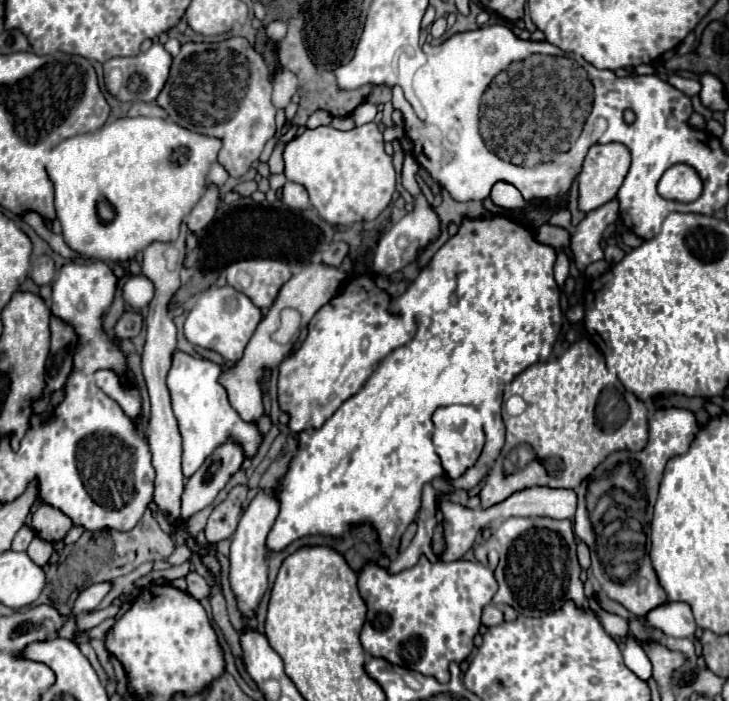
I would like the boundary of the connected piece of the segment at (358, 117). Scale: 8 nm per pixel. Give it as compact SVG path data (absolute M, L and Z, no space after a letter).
M363 101L363 103L351 113L351 119L353 119L357 125L363 125L363 123L367 123L367 121L373 121L375 113L377 113L377 107L375 107L373 103L369 103L369 101Z

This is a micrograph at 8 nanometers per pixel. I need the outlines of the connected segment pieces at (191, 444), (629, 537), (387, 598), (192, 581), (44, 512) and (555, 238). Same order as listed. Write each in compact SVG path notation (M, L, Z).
M181 351L173 353L173 365L167 375L167 387L171 393L173 413L179 421L179 431L183 437L183 475L187 479L203 465L207 455L211 455L217 445L227 441L227 437L241 441L245 447L245 455L255 455L261 441L257 425L245 423L231 407L225 389L217 383L219 375L221 367L213 361L207 361L203 357L191 357Z
M669 407L669 409L657 409L653 413L653 417L649 419L649 441L645 445L645 449L641 451L615 451L611 453L599 467L597 471L587 479L587 489L583 491L585 495L589 495L583 501L585 505L589 501L593 501L593 497L601 497L603 495L603 505L591 503L589 507L585 507L585 519L575 519L573 529L577 533L579 539L583 539L589 549L591 549L591 569L595 579L599 581L603 593L613 599L619 601L627 611L631 611L635 617L643 617L647 611L651 611L653 607L661 605L667 601L665 597L665 589L661 589L659 581L657 581L657 573L649 561L649 525L651 525L651 517L653 517L653 505L657 501L657 489L659 489L659 481L665 469L665 463L669 461L669 457L677 457L681 453L689 451L689 445L697 433L699 425L697 425L697 417L693 411L689 409L677 409L677 407Z
M489 553L489 565L471 563L471 561L453 561L453 563L431 563L427 557L421 557L419 563L411 569L391 575L385 567L369 561L359 573L359 591L367 603L367 621L361 631L363 649L373 657L383 657L393 665L417 671L421 675L435 677L441 683L449 681L449 663L465 661L473 651L473 637L481 627L481 611L491 603L497 593L497 581L493 569L497 565L497 553Z
M191 571L189 575L187 575L187 591L195 597L195 599L207 599L209 595L211 595L211 587L209 587L209 583L205 581L205 577L201 577L199 573L195 573L195 571Z
M46 505L33 511L31 525L33 525L37 537L41 537L49 543L55 543L55 541L65 539L65 535L71 529L71 519L67 515L63 515L59 509Z
M541 225L535 233L535 239L545 243L545 245L551 245L557 253L561 253L563 249L569 249L571 245L571 233L563 227L555 227L555 225Z

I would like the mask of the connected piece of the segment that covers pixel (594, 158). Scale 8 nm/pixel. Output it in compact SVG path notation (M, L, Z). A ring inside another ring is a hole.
M621 143L593 145L583 161L579 181L579 209L593 211L611 201L623 185L631 165L631 153Z

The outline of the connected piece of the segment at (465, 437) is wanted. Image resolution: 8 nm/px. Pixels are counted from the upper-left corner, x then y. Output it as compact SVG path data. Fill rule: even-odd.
M447 405L441 407L441 421L437 419L437 431L435 431L435 443L437 443L437 455L441 459L441 467L445 471L445 481L453 481L461 477L467 469L471 469L477 463L477 457L481 455L481 449L485 445L485 433L483 423L477 411L471 405Z

